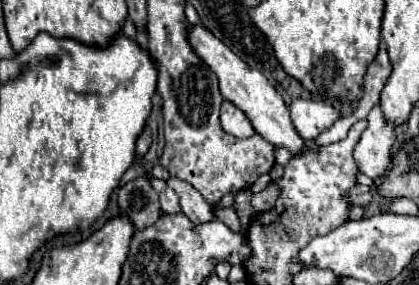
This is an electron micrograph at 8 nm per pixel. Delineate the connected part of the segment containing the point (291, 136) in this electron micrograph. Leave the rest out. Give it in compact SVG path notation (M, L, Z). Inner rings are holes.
M193 26L189 30L189 42L191 42L193 50L197 52L197 56L217 74L223 98L233 102L237 108L241 108L245 112L247 118L251 118L251 124L253 124L255 132L263 140L267 140L275 148L289 150L293 156L299 156L299 154L303 154L307 150L305 140L297 134L297 130L295 130L295 126L291 122L291 114L289 114L287 104L283 102L281 94L269 84L269 80L261 72L251 70L237 54L233 54L221 40L217 40L203 26Z

